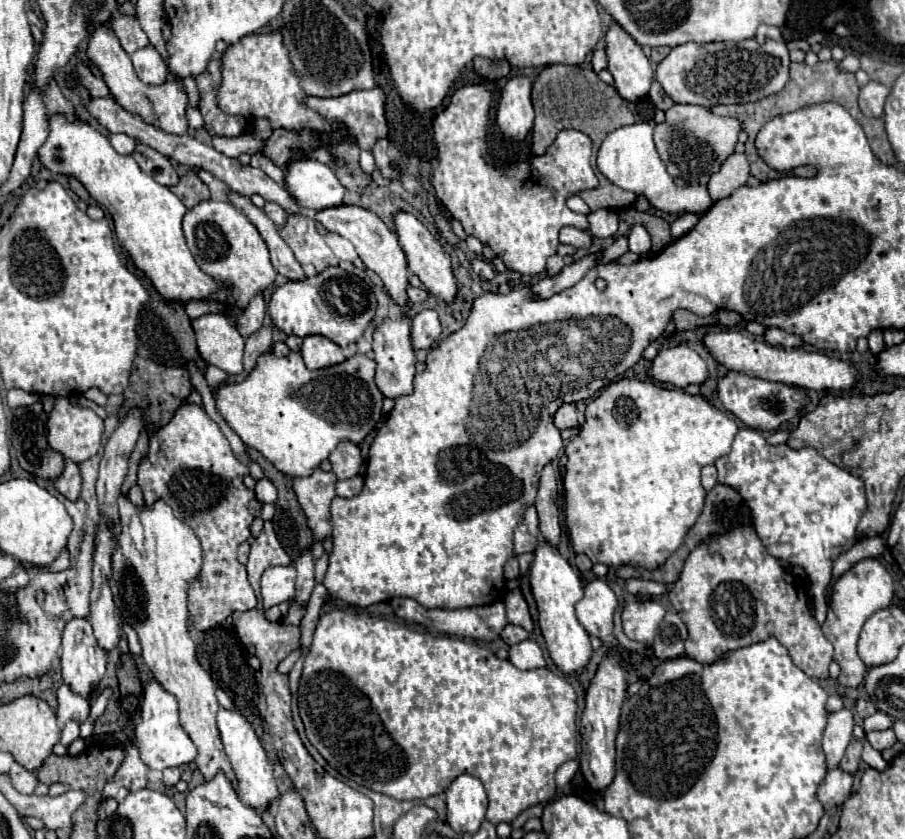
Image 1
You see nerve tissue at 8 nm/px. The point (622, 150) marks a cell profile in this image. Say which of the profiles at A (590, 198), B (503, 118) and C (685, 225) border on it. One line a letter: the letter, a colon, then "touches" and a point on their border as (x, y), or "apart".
A: touches (614, 183)
B: apart
C: touches (689, 212)

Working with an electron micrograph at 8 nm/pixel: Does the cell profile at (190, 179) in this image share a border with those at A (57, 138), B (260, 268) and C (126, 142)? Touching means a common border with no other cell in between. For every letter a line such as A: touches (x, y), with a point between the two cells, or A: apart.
A: touches (178, 198)
B: touches (198, 203)
C: apart

